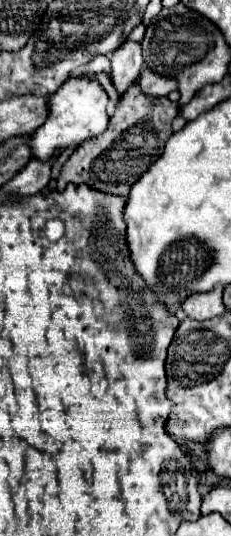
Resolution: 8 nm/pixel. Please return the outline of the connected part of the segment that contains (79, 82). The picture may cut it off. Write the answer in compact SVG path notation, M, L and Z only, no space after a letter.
M71 76L55 94L49 96L49 116L47 122L31 134L33 158L51 158L55 150L65 150L69 144L83 144L89 136L103 134L109 126L107 114L107 92L103 86L87 76Z

